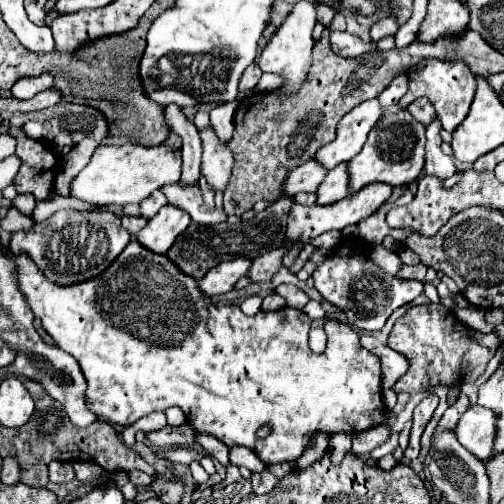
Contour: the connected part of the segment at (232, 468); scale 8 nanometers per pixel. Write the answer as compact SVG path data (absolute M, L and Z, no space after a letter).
M229 463L226 468L226 478L223 480L223 482L215 486L215 490L225 487L226 485L233 482L237 482L241 479L239 467L236 467L236 465Z

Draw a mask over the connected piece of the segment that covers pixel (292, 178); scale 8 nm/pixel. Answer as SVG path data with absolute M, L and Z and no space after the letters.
M306 161L300 167L296 167L294 171L290 171L286 185L284 185L284 193L288 195L296 195L300 191L316 191L318 185L326 179L328 169L322 169L322 165L318 165L316 161Z

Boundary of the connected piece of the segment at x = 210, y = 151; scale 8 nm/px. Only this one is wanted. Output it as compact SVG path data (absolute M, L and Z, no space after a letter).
M212 129L200 131L202 137L202 175L206 177L208 185L222 193L226 185L230 183L230 173L232 173L232 151L228 145L220 143L218 137L214 135Z

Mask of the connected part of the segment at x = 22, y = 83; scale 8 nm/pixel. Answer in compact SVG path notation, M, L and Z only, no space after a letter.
M48 73L34 78L24 77L14 84L11 91L16 98L27 100L52 87L53 81L52 75Z

